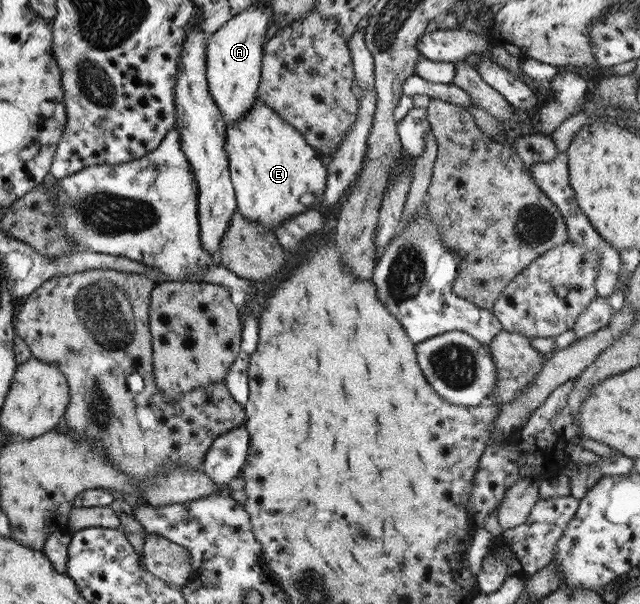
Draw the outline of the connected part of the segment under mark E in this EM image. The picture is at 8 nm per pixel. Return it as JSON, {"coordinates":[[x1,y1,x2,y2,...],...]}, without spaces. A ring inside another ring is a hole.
{"coordinates":[[261,99,253,101,251,111,247,111,243,119,224,127,227,167,236,209,243,219,273,231,283,219,301,215,321,202,326,185,325,162,296,129,261,103],[305,193,313,195,310,206,299,201]]}

